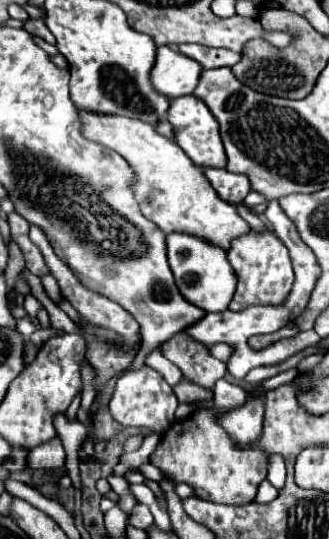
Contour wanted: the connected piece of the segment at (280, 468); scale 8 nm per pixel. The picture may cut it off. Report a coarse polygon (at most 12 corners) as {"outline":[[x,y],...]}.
{"outline":[[273,455],[269,461],[269,483],[275,489],[285,485],[283,459]]}

